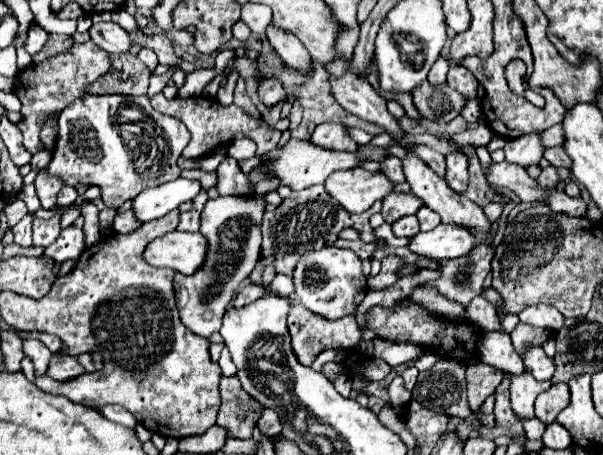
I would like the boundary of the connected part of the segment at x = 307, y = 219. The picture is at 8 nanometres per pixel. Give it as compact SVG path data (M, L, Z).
M310 186L304 192L294 192L290 198L286 198L278 208L268 210L262 220L262 256L274 258L274 268L278 274L284 274L292 278L294 264L306 256L306 252L332 246L336 236L344 228L354 228L362 234L364 242L380 242L382 238L376 238L374 228L370 226L370 216L374 212L380 212L382 204L376 202L368 212L362 214L350 214L346 212L326 190L324 186Z

